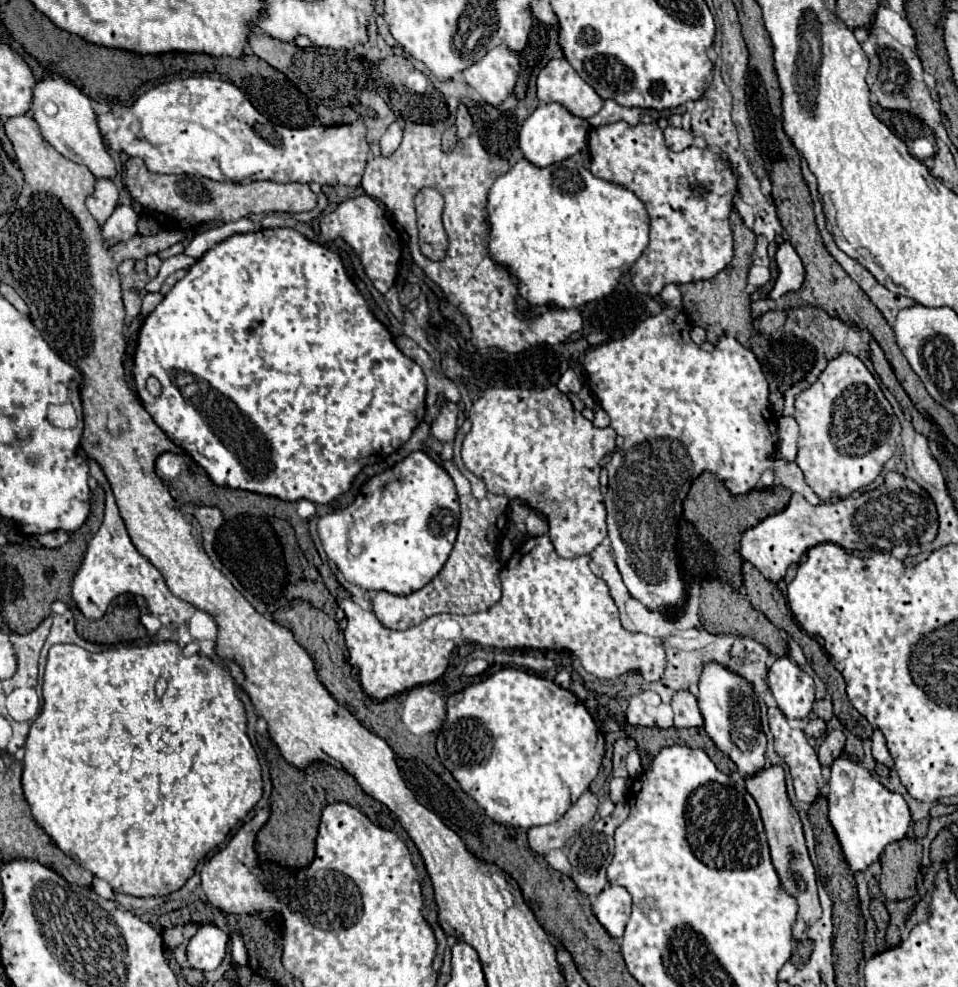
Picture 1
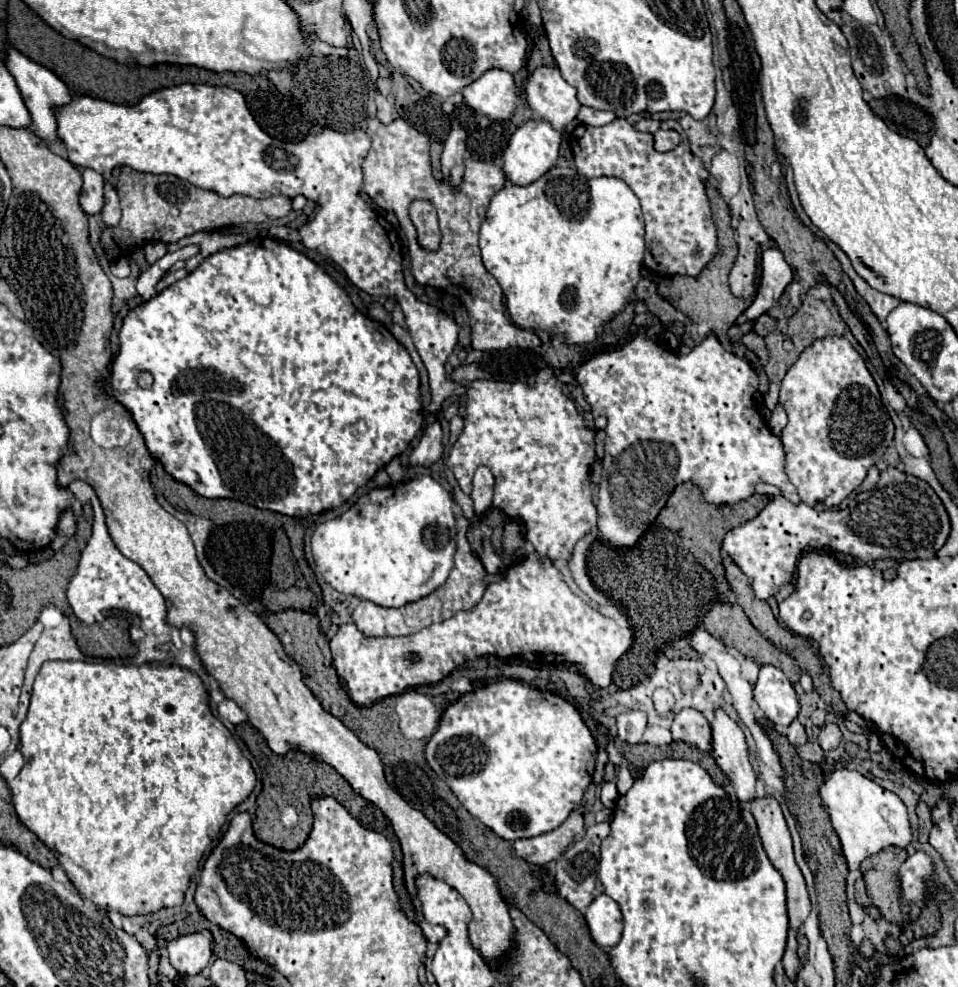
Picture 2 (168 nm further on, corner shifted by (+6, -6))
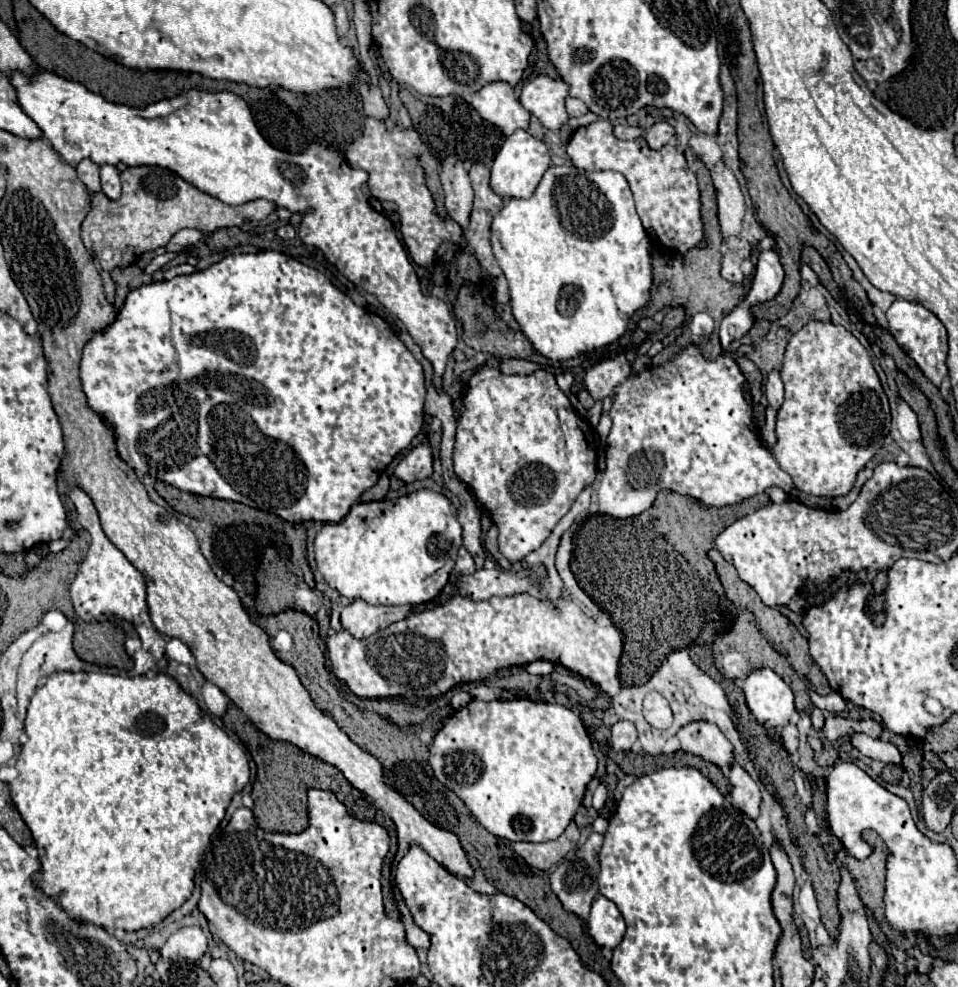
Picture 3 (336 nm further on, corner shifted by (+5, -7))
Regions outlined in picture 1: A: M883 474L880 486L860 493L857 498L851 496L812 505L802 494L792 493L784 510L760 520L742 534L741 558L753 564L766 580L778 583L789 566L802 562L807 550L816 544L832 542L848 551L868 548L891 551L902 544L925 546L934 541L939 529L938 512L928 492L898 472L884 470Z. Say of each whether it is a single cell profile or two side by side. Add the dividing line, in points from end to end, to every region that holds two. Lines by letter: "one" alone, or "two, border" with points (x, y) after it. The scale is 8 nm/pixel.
A: one

